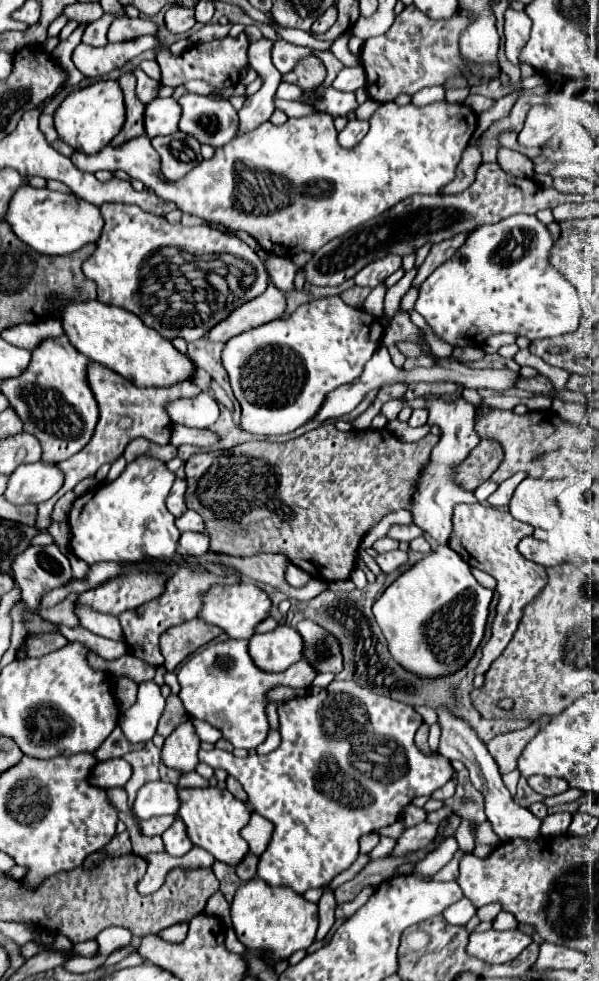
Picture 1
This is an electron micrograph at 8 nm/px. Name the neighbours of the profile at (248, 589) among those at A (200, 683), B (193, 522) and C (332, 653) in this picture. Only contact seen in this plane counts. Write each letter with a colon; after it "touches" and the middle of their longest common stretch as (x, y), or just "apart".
A: touches (239, 638)
B: apart
C: apart

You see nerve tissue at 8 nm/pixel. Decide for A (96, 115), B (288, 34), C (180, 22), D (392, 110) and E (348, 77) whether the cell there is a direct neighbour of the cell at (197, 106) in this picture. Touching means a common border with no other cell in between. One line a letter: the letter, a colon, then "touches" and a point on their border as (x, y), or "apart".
A: apart
B: apart
C: apart
D: touches (226, 143)
E: apart

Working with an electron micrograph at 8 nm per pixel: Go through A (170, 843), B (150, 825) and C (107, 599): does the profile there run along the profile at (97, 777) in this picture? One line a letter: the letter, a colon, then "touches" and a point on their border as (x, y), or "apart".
A: apart
B: apart
C: apart

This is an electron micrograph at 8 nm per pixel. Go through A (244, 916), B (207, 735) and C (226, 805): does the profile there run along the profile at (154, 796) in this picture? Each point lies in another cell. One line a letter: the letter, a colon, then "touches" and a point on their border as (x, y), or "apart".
A: apart
B: apart
C: touches (178, 801)

